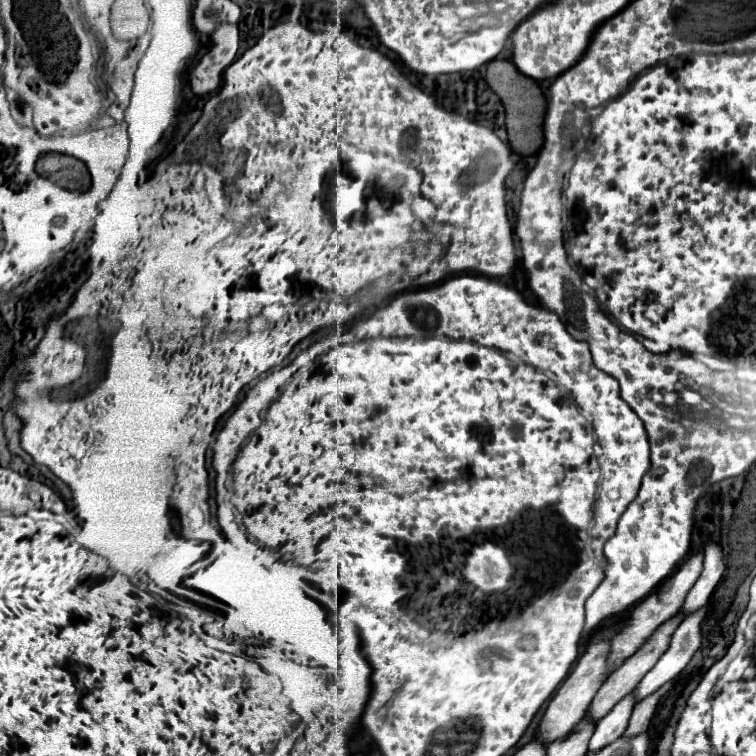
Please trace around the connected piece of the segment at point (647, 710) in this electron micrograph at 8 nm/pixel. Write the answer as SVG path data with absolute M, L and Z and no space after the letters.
M666 683L666 685L660 687L656 693L648 695L646 699L642 699L642 701L634 707L632 717L630 717L630 721L628 721L628 727L626 727L626 731L624 731L624 737L634 737L634 735L640 735L640 733L644 733L644 731L650 729L650 721L652 721L652 717L654 717L654 713L656 713L656 707L658 707L660 699L662 699L670 689L672 689L672 683Z

